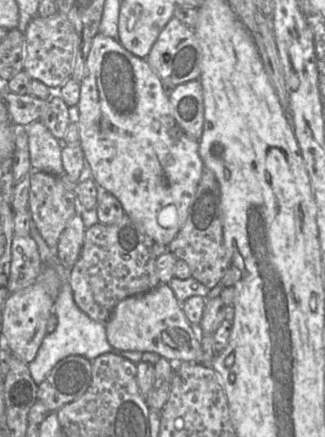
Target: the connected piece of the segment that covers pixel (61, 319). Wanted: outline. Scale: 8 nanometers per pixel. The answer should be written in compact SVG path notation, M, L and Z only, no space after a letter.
M30 217L30 236L37 244L40 259L43 265L52 266L61 279L61 288L55 298L53 313L57 317L57 325L53 332L46 334L38 349L37 355L33 361L28 364L28 368L34 382L39 385L48 376L52 368L63 358L71 355L82 356L90 361L102 354L113 353L122 356L134 364L142 361L143 352L139 351L121 351L114 349L107 341L105 323L92 320L88 315L82 312L76 305L72 289L69 284L69 273L71 269L65 268L57 259L55 250L52 250L44 241Z

